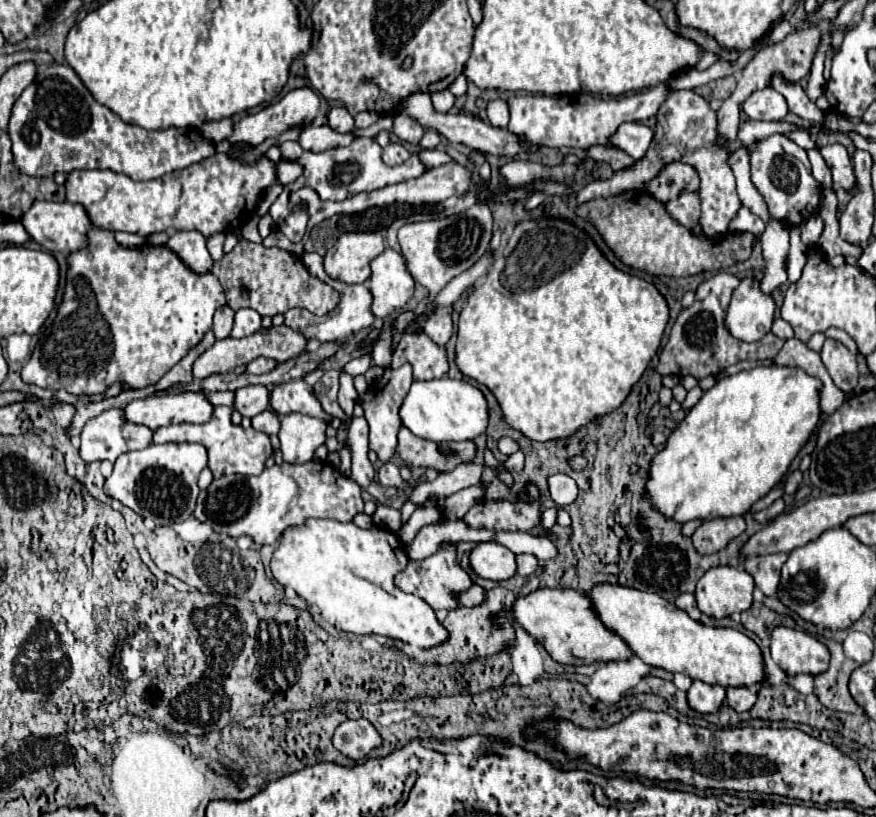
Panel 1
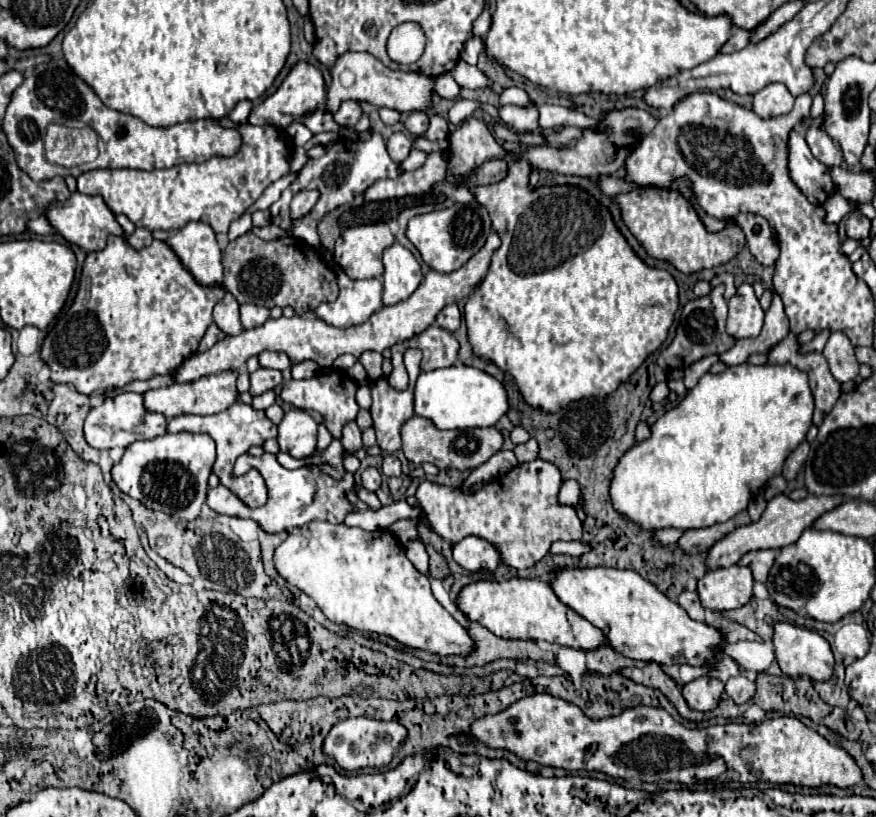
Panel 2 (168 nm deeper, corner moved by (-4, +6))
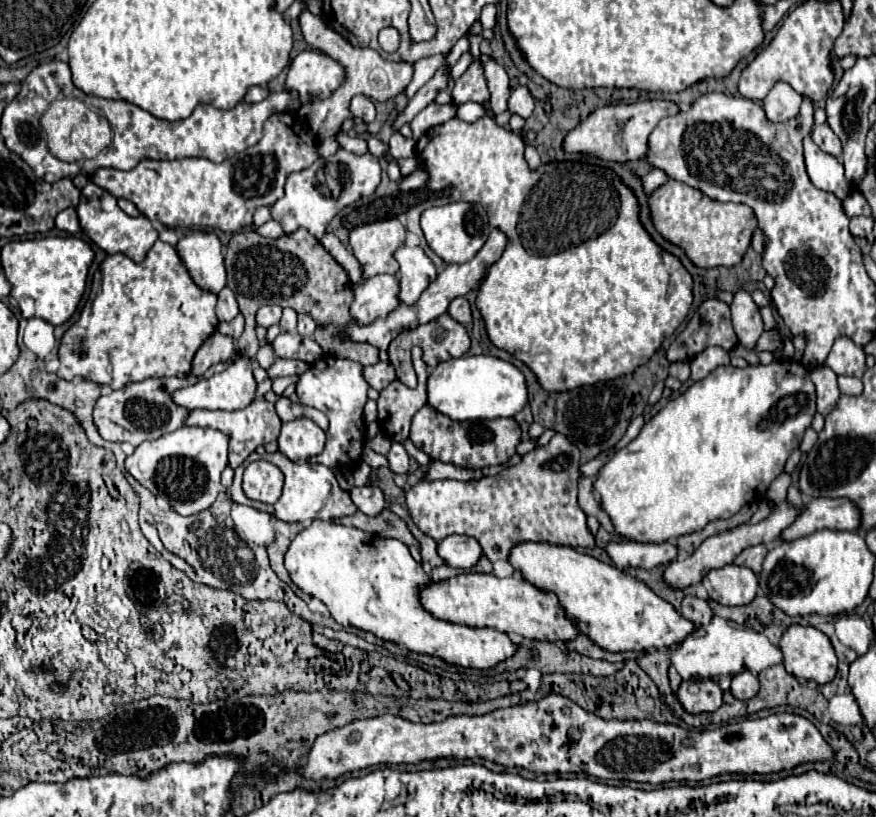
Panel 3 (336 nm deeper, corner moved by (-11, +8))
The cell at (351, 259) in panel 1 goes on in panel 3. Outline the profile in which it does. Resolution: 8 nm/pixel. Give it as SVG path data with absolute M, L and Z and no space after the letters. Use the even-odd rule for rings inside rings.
M385 219L353 228L349 233L349 245L355 259L361 265L363 277L375 277L379 273L395 275L399 265L393 259L397 247L405 243L405 227L399 219Z

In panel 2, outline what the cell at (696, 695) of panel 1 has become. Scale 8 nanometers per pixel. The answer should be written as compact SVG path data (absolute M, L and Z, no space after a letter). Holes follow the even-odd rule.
M700 677L682 687L682 697L686 699L690 709L710 711L718 705L722 691L724 691L724 683L720 679Z

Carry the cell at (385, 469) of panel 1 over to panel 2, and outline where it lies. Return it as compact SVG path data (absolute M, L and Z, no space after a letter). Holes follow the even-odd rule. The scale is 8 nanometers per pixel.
M386 455L384 457L384 463L382 463L382 473L386 477L398 477L402 473L400 471L400 461L394 455Z

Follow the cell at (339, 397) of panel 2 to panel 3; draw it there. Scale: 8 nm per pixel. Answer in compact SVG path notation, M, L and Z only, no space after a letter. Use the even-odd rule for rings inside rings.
M325 355L319 361L315 361L307 373L303 373L297 381L297 395L303 405L315 407L323 411L329 417L329 431L327 431L327 443L323 453L309 457L311 463L321 463L327 467L337 467L343 471L351 471L359 465L361 461L361 447L363 447L363 433L365 433L365 423L363 423L363 407L367 403L367 381L363 379L361 373L363 365L351 359L339 359Z

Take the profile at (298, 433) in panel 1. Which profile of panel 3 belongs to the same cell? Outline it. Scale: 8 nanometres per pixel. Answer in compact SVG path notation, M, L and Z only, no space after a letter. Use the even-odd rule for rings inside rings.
M307 417L293 419L283 423L279 435L279 451L285 453L291 461L303 461L313 455L319 455L325 447L325 433L317 427L315 421Z

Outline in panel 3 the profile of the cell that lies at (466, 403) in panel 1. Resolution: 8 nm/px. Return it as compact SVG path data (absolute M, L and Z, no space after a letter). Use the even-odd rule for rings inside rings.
M465 355L439 363L427 381L429 405L453 421L513 417L527 403L527 385L521 371L497 357Z

